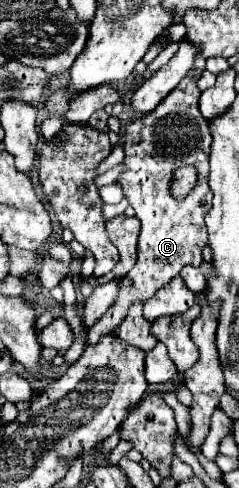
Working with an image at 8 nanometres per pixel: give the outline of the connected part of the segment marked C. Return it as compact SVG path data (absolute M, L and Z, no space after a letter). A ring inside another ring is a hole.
M204 55L196 57L194 69L188 73L188 79L172 91L164 103L160 103L148 115L136 119L126 127L124 135L124 165L128 171L120 175L118 183L124 189L128 203L134 207L136 217L142 223L138 237L138 261L130 269L130 273L122 279L116 305L108 309L108 313L98 319L88 331L88 343L96 345L102 335L108 335L112 329L120 325L120 319L128 313L132 303L144 303L150 299L160 287L170 283L184 265L200 265L202 249L206 245L206 225L204 215L212 205L212 191L208 187L208 155L212 145L212 135L208 129L208 121L200 115L198 99L198 79L206 69ZM182 165L192 165L198 171L196 187L184 197L174 199L170 193L172 173Z

